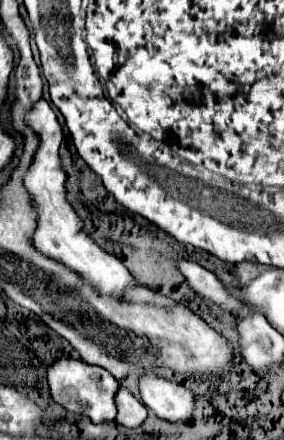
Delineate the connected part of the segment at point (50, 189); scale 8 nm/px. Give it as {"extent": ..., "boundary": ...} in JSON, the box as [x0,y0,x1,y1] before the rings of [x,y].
{"extent":[24,100,176,306],"boundary":[[[40,100],[36,104],[36,108],[32,108],[28,112],[26,122],[40,136],[40,148],[34,156],[30,170],[24,176],[24,184],[32,196],[32,202],[36,204],[36,212],[38,212],[38,228],[34,232],[34,238],[32,238],[34,246],[42,254],[56,258],[58,262],[64,262],[68,268],[76,270],[88,284],[100,288],[102,294],[120,296],[120,298],[132,300],[132,302],[152,302],[156,306],[176,306],[174,300],[170,300],[170,298],[166,298],[166,296],[162,296],[162,294],[158,294],[146,286],[136,286],[134,278],[130,276],[130,272],[122,264],[122,260],[118,260],[114,254],[108,254],[106,250],[102,250],[90,238],[90,234],[86,234],[82,218],[76,214],[76,210],[66,200],[66,188],[64,188],[66,174],[62,170],[60,156],[58,156],[58,148],[60,148],[60,142],[64,136],[62,136],[60,124],[56,120],[56,114],[48,106],[48,102]]]}

